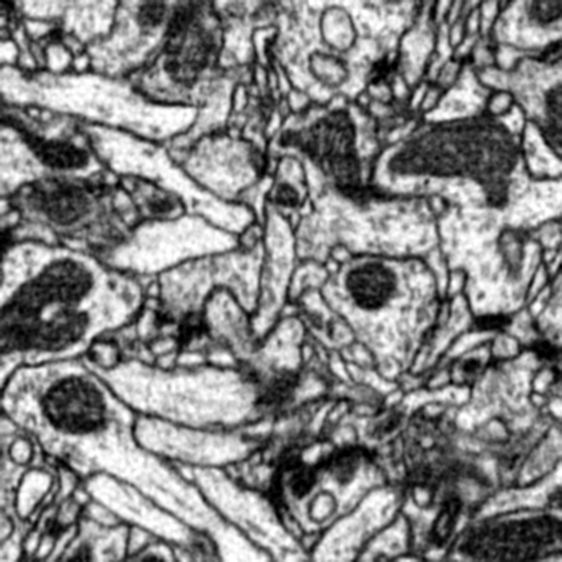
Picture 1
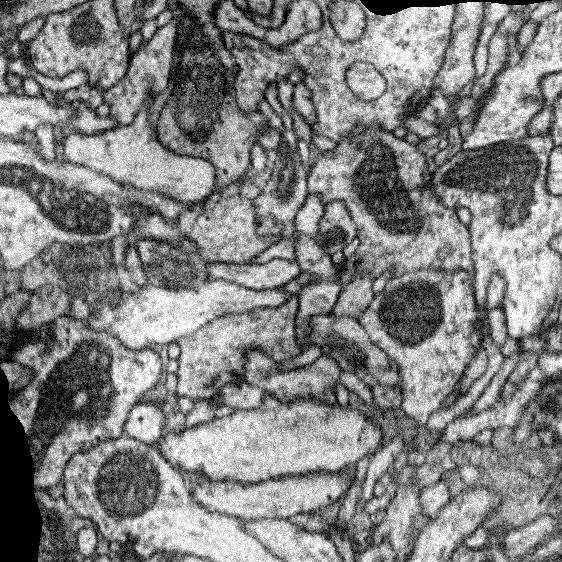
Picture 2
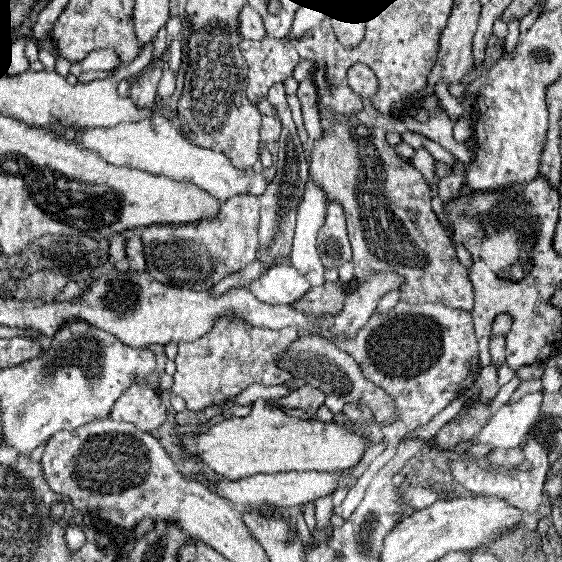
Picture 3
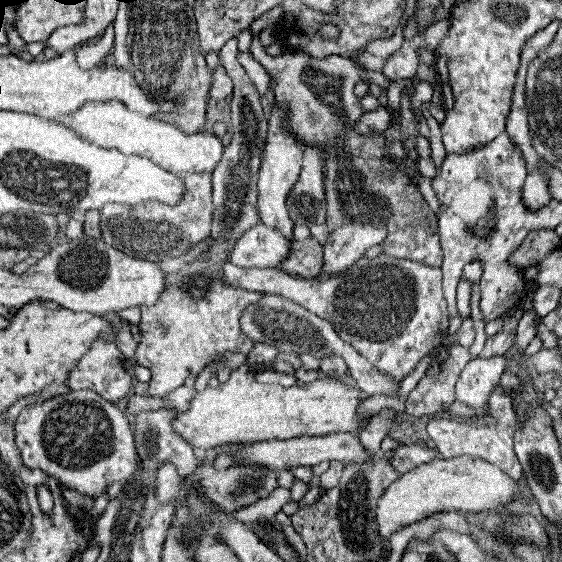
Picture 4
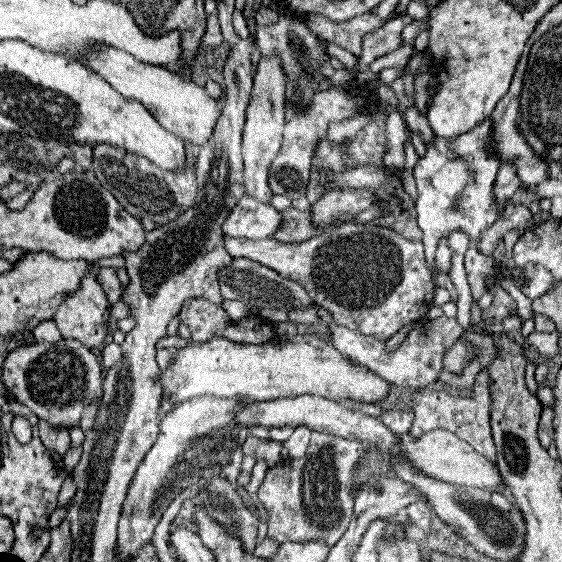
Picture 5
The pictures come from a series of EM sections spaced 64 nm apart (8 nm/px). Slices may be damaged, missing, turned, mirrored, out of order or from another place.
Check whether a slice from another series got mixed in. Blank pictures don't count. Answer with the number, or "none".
none

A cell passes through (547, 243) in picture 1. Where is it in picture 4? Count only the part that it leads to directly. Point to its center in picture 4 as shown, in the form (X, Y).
(537, 246)

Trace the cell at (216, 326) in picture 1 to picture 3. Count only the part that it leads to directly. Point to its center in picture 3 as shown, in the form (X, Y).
(308, 399)

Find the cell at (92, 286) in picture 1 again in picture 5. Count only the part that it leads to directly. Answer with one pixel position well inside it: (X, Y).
(32, 292)

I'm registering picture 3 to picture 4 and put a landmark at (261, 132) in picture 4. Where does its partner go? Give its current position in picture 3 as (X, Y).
(301, 171)

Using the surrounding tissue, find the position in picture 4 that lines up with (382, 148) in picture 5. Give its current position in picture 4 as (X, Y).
(403, 172)

